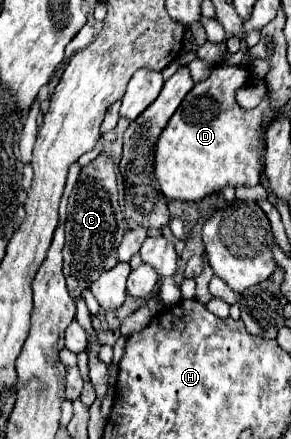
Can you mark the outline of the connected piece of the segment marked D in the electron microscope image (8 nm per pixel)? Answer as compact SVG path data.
M215 66L211 76L197 82L181 108L171 116L155 144L155 178L167 200L201 200L225 186L257 186L261 172L261 152L265 140L259 136L263 114L269 108L269 98L253 110L243 110L235 102L235 92L249 78L243 66Z

